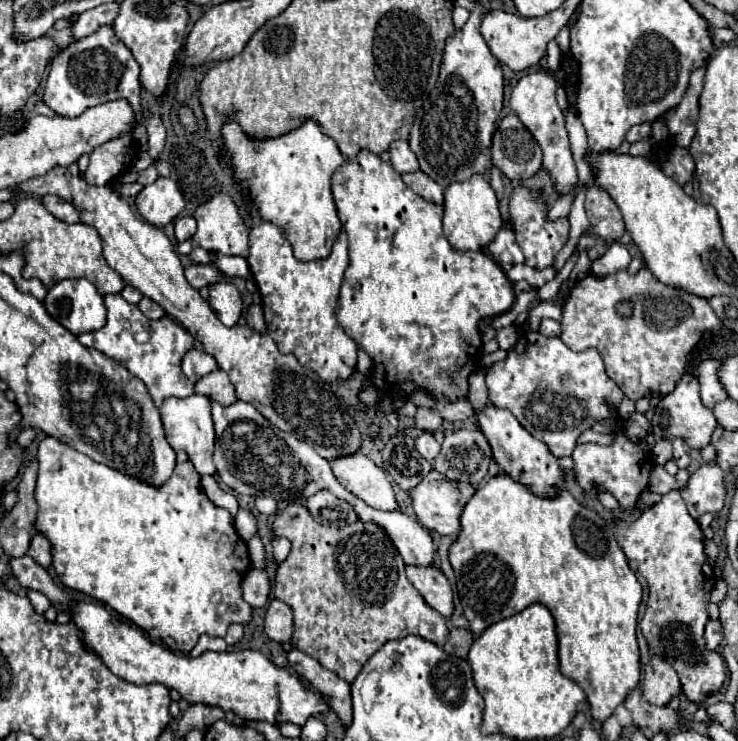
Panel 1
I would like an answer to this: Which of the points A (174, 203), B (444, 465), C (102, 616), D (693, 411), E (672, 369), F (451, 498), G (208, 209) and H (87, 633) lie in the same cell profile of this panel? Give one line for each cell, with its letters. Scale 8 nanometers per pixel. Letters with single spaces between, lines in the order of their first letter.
A
B
C H
D
E
F
G

